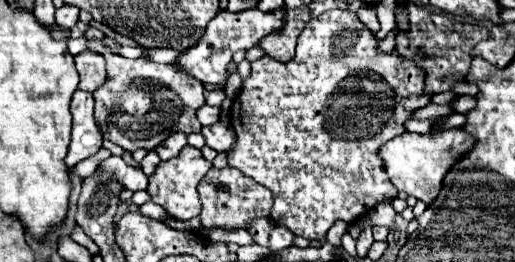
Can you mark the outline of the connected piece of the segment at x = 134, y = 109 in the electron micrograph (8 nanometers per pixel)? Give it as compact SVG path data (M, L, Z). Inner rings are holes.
M86 28L84 38L88 40L88 50L102 54L106 60L106 82L102 88L94 92L94 100L96 100L94 116L106 140L110 140L112 144L128 152L134 152L138 148L154 150L160 142L164 142L174 132L184 132L186 136L192 132L200 132L202 124L196 118L198 108L204 106L204 96L202 96L204 86L200 84L200 80L182 76L182 72L178 72L172 64L156 64L144 58L126 60L114 54L110 48L104 46L104 34L98 28ZM166 88L176 94L174 100L170 98L170 114L172 108L180 108L180 124L174 124L178 128L166 128L168 126L166 122L172 122L172 116L170 118L166 116ZM120 114L128 116L136 128L120 128Z

